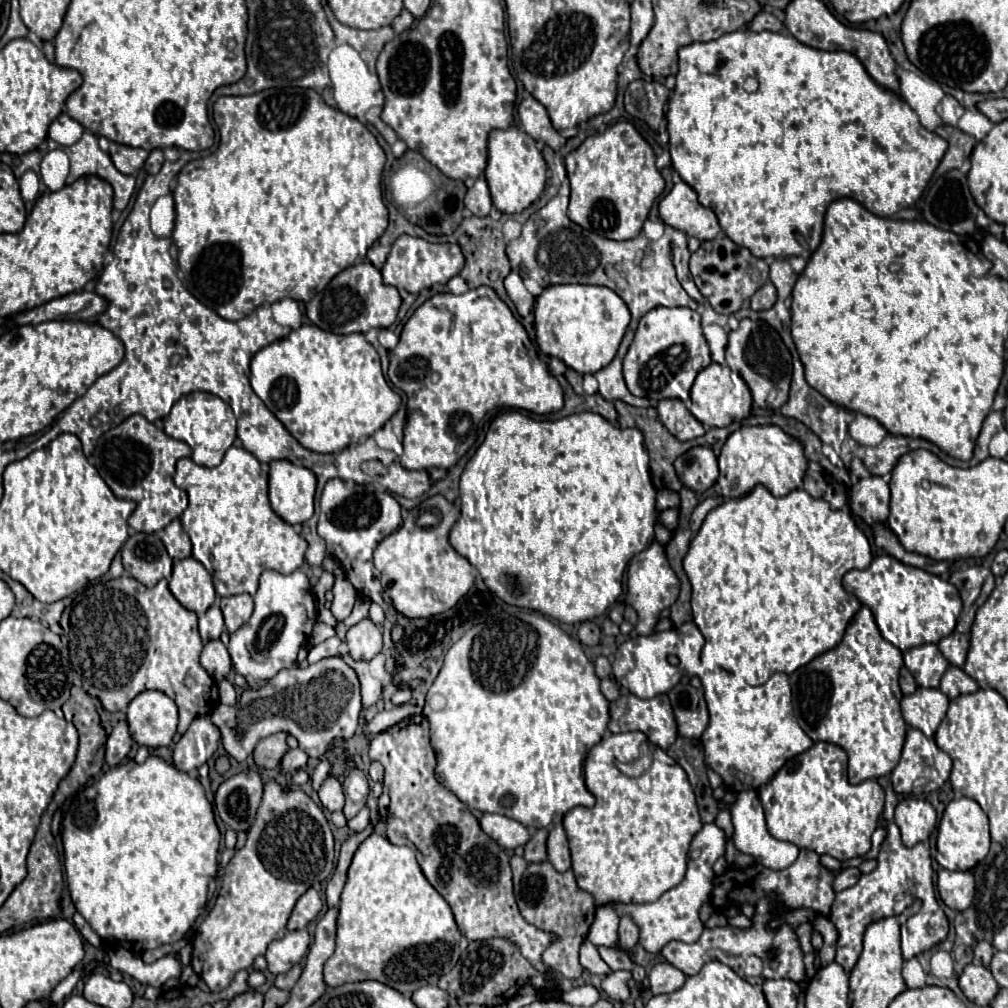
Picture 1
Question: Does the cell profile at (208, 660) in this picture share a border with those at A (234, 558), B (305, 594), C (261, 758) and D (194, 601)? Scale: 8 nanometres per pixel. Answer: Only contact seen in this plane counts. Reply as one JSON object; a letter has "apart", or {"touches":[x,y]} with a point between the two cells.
{"A":"apart","B":{"touches":[229,656]},"C":"apart","D":"apart"}

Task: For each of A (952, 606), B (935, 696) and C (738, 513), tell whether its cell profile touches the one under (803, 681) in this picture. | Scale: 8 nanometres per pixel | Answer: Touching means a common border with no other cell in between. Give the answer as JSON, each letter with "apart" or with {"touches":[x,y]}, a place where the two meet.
{"A":{"touches":[880,631]},"B":{"touches":[901,712]},"C":{"touches":[831,647]}}

